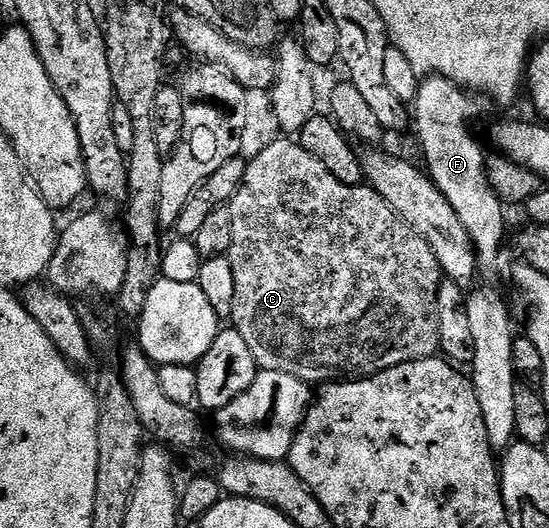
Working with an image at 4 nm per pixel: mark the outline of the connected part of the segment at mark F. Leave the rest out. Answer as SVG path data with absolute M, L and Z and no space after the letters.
M428 76L419 83L418 96L412 105L412 128L418 131L418 140L422 143L425 171L440 194L448 198L452 210L460 214L460 222L464 222L464 230L468 230L478 267L482 270L497 266L502 243L506 240L504 205L486 177L487 153L482 152L481 142L470 129L470 120L476 119L485 110L485 103L485 99L459 84L453 84L448 78Z

